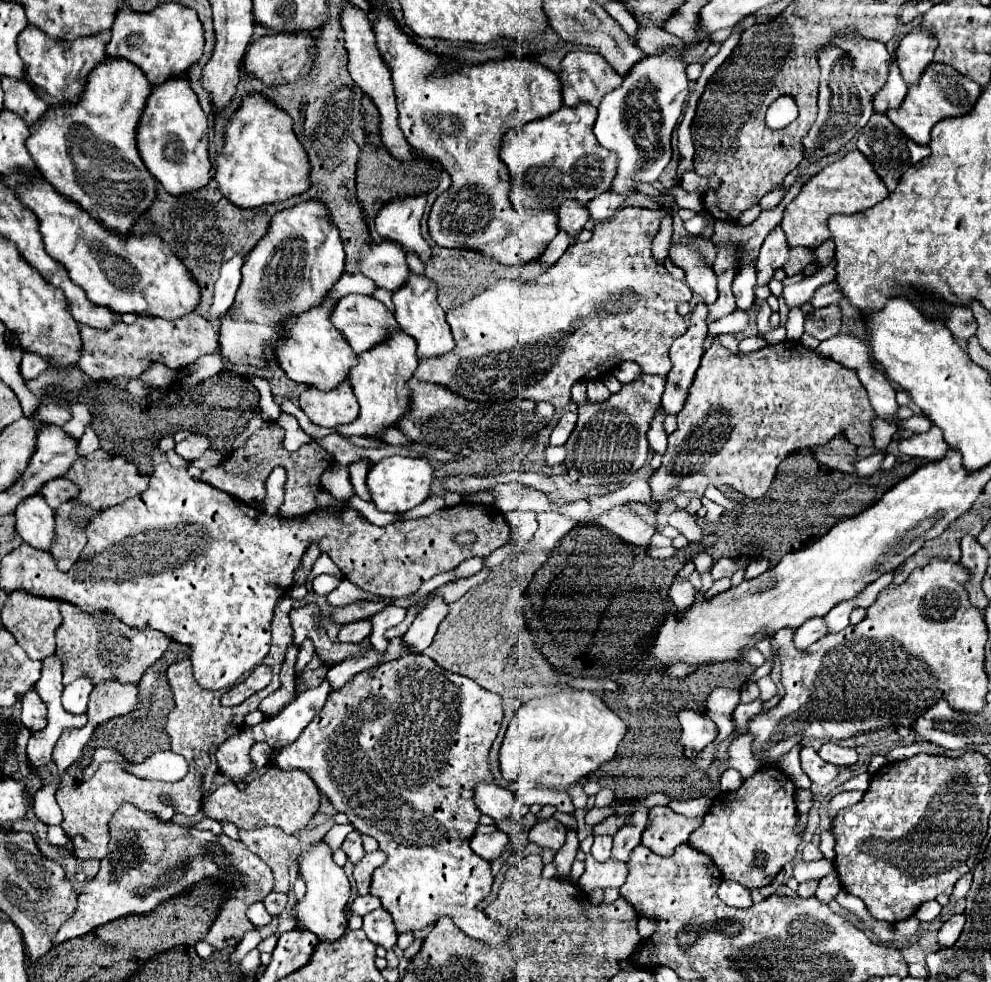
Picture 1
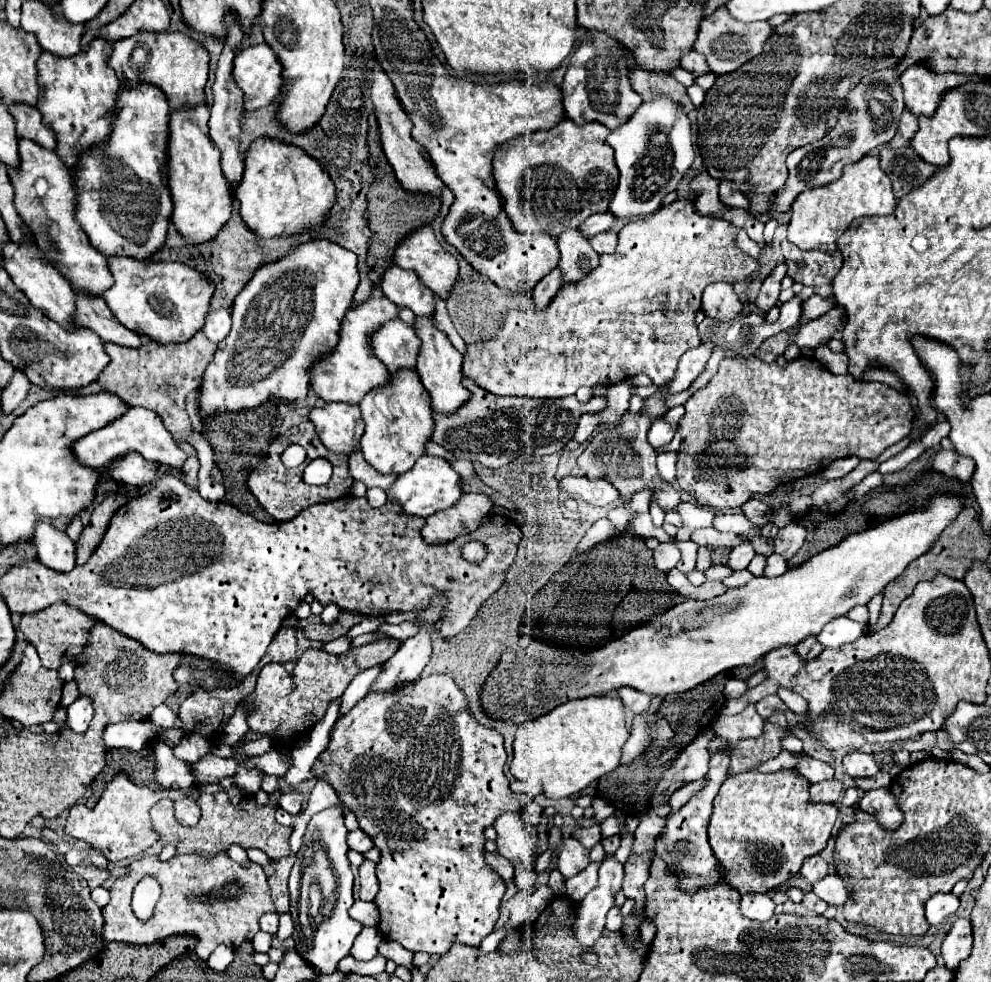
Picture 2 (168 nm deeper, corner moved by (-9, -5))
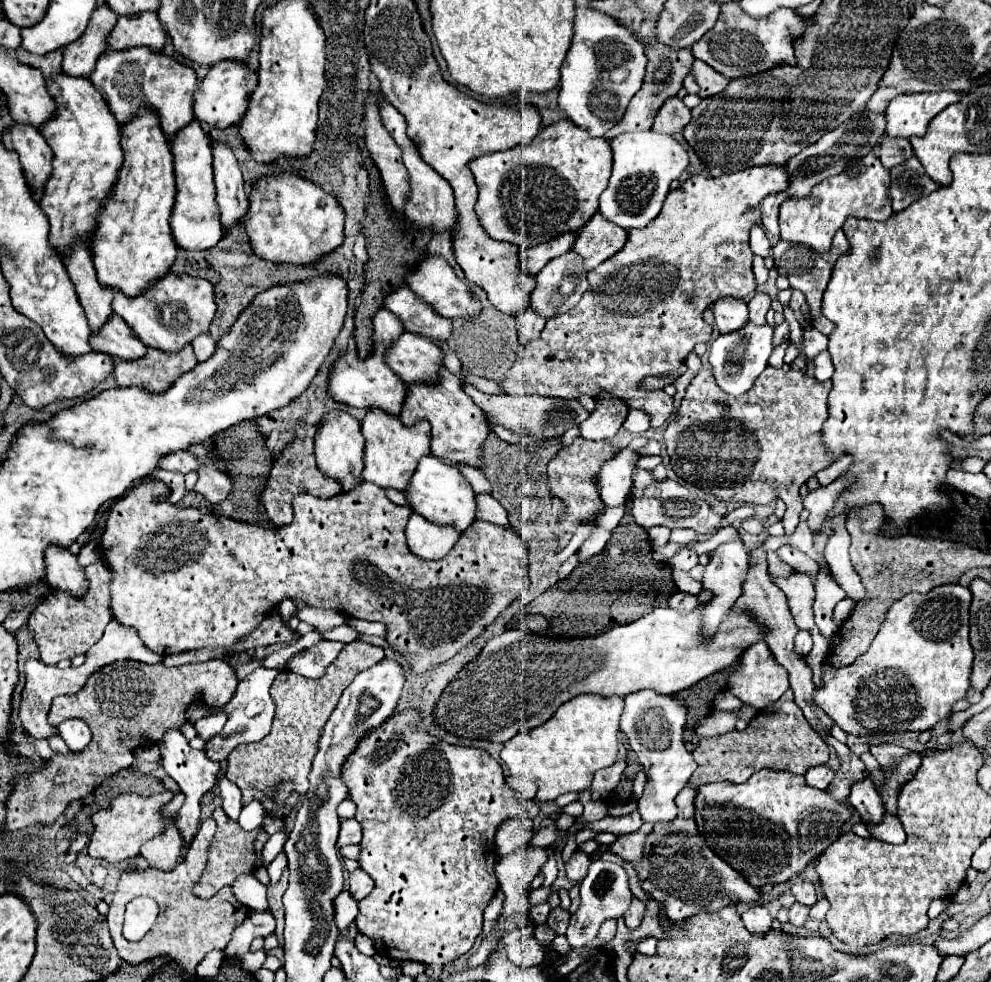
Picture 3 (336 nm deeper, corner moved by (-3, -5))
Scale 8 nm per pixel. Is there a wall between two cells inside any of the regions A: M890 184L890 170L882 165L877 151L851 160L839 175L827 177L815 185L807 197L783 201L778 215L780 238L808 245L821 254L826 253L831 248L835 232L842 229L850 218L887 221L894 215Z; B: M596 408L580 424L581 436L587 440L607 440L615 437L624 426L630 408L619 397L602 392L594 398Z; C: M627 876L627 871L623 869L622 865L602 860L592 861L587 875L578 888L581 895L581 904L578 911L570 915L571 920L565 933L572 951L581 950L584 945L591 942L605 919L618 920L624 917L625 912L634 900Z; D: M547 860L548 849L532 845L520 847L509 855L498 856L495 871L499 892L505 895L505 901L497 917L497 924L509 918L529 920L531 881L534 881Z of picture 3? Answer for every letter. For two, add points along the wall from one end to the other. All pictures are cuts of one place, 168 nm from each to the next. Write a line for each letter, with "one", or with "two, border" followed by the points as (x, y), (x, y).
A: one
B: one
C: one
D: one

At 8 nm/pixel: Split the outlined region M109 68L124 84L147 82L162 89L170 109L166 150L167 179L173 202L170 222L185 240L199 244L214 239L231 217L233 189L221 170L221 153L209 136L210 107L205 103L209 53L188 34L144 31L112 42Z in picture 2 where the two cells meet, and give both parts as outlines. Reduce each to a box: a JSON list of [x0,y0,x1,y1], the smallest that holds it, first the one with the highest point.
[[109,30,210,110],[166,104,233,244]]

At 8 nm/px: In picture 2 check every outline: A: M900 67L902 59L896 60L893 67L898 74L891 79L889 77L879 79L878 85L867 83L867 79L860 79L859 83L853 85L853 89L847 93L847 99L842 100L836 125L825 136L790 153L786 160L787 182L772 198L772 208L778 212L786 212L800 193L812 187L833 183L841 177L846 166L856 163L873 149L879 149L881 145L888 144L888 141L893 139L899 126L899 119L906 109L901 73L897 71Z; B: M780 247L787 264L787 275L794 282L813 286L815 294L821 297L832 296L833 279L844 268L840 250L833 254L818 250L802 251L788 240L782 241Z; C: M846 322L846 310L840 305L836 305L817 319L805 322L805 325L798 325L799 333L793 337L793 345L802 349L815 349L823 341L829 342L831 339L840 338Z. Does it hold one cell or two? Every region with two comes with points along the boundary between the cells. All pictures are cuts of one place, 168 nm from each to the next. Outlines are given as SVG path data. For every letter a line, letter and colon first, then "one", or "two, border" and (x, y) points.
A: one
B: one
C: one

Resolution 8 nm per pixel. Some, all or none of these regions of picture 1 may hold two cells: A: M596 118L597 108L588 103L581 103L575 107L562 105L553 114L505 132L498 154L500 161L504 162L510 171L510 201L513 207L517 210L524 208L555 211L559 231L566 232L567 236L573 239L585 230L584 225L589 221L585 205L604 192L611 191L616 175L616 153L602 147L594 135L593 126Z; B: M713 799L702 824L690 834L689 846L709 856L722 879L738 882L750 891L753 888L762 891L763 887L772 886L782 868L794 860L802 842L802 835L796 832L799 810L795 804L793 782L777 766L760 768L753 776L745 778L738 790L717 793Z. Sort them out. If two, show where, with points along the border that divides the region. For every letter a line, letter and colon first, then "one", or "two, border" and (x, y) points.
A: two, border (584, 205), (573, 199), (566, 199), (556, 211)
B: one

